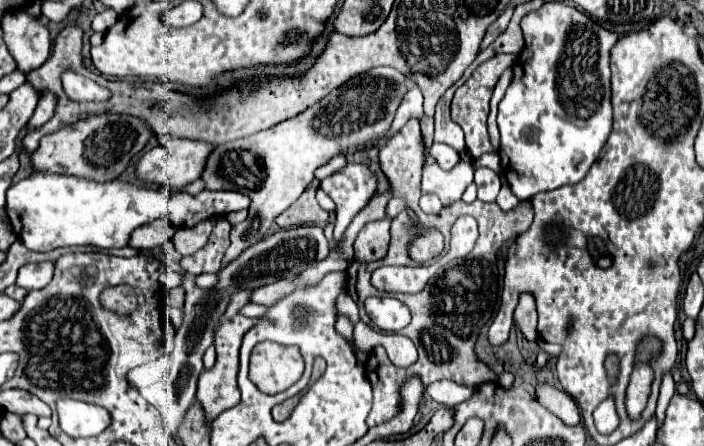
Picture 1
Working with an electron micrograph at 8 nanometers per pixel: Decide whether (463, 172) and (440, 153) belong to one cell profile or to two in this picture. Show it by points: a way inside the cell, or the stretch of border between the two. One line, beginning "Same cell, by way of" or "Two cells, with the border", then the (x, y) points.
Two cells, with the border (436, 164), (439, 165), (443, 170), (449, 171), (452, 170), (460, 162)

